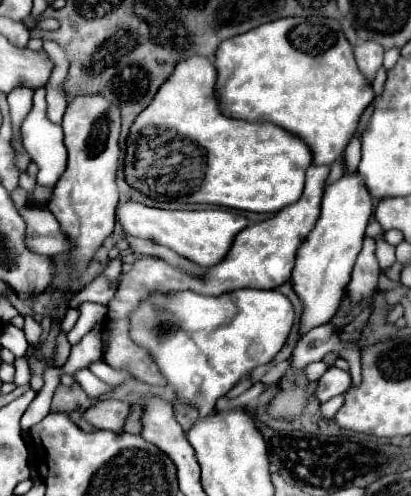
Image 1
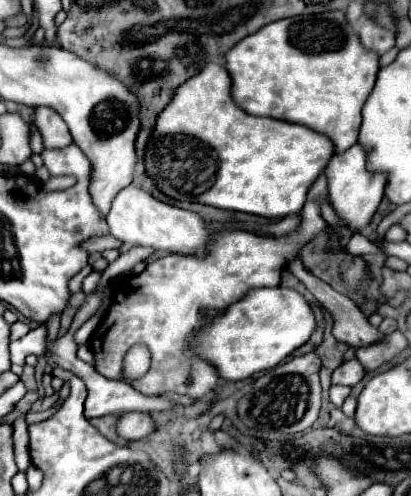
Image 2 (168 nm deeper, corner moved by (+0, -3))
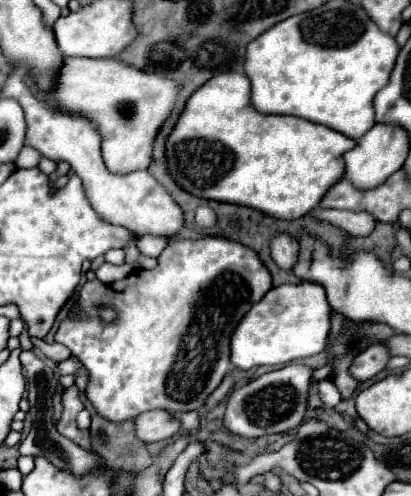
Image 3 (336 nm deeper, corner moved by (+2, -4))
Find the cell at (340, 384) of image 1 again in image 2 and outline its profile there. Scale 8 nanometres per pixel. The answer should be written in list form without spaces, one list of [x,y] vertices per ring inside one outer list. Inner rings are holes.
[[[349,360],[345,364],[341,364],[333,376],[331,376],[331,384],[343,384],[343,386],[355,386],[361,378],[363,378],[365,370],[361,368],[361,364],[357,360]]]

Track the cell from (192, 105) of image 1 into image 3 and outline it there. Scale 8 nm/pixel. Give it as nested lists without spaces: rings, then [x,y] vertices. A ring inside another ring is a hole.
[[[219,73],[213,79],[209,79],[203,87],[199,87],[187,101],[185,111],[181,113],[175,129],[169,135],[167,141],[169,153],[173,147],[173,171],[171,177],[189,193],[203,197],[203,199],[215,199],[215,201],[225,201],[225,203],[237,203],[237,205],[247,205],[247,207],[255,207],[267,215],[273,215],[277,219],[299,219],[303,215],[307,215],[313,207],[319,205],[319,199],[323,199],[323,195],[337,183],[343,179],[343,153],[349,151],[351,147],[355,147],[353,139],[347,139],[345,135],[339,135],[339,131],[331,131],[329,127],[311,123],[307,119],[299,119],[299,117],[291,117],[291,115],[265,115],[259,113],[253,103],[251,103],[251,83],[245,77],[245,73]]]

